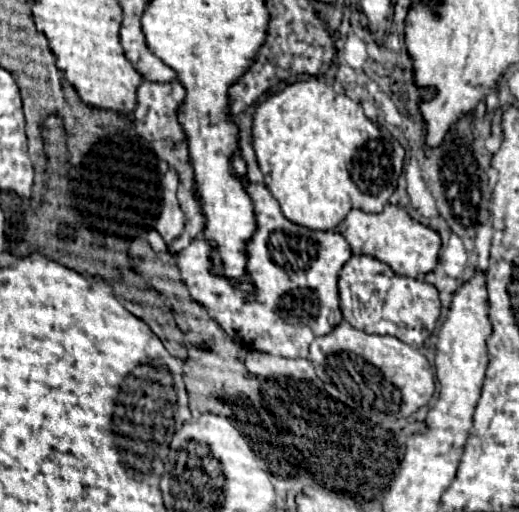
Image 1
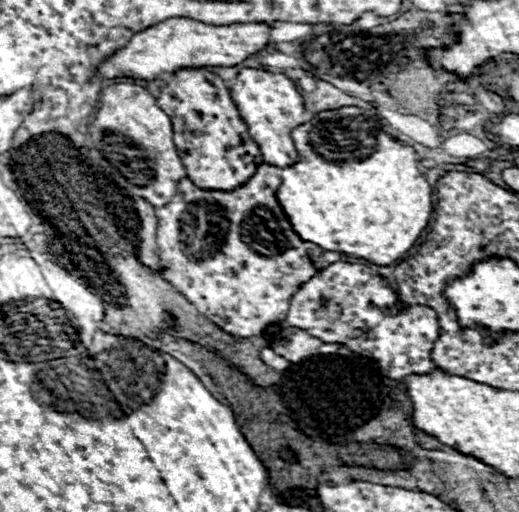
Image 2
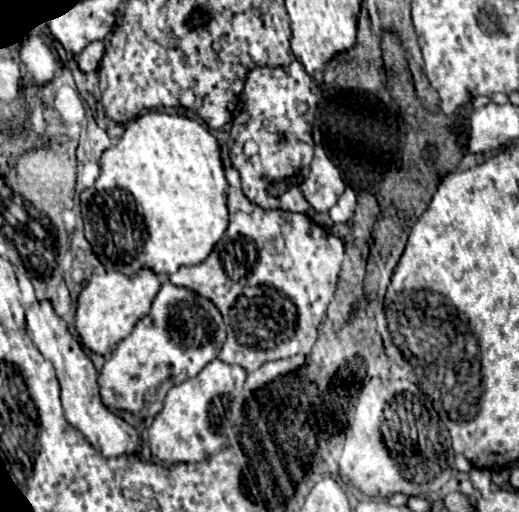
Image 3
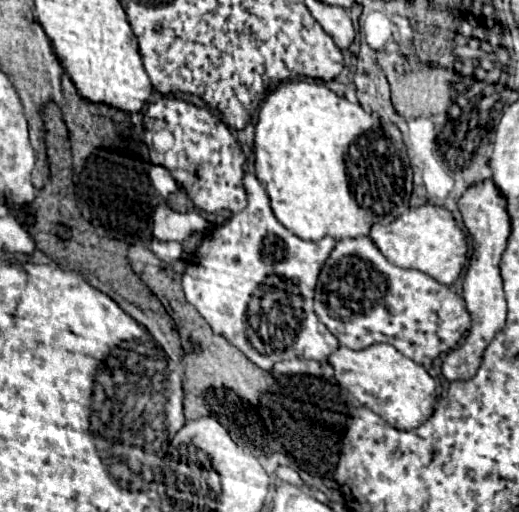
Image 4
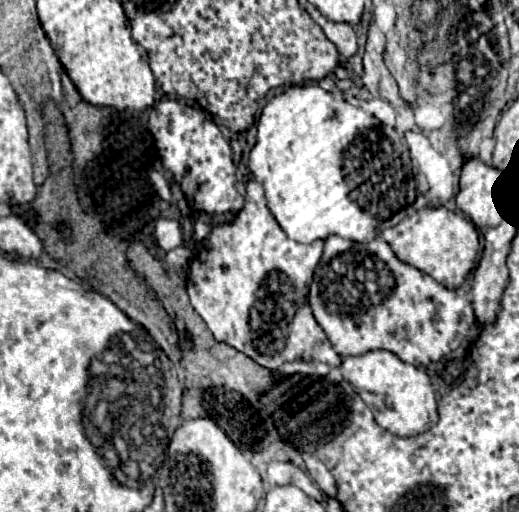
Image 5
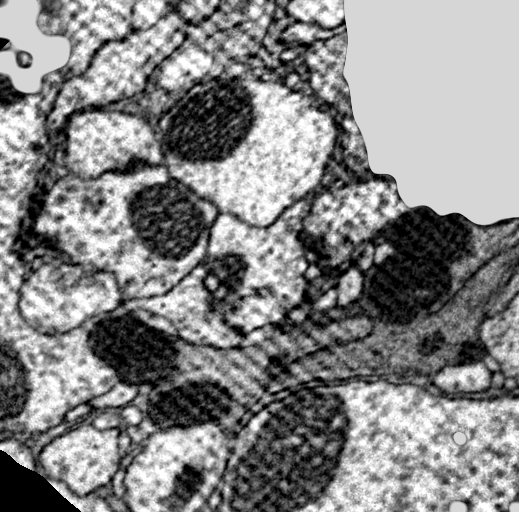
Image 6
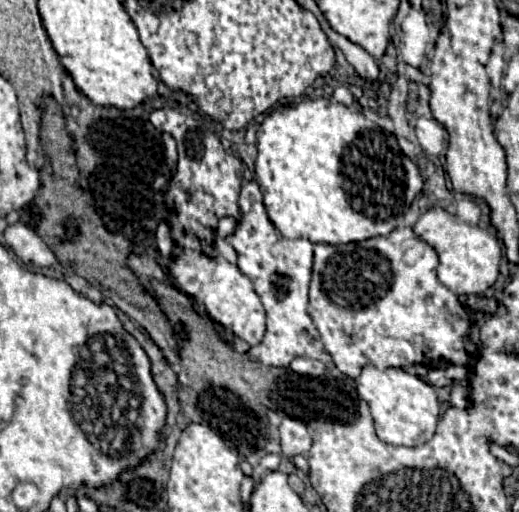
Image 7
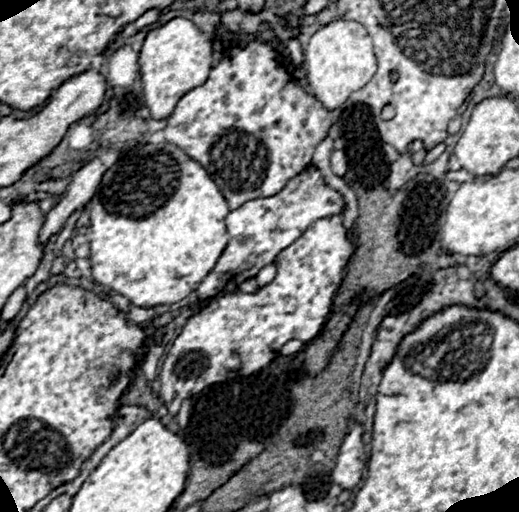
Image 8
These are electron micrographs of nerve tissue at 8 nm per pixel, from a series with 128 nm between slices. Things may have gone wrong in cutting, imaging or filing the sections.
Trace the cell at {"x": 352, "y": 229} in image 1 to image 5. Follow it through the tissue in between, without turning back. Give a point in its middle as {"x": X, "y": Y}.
{"x": 434, "y": 240}

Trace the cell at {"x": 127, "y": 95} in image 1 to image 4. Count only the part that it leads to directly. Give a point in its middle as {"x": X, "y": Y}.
{"x": 88, "y": 29}

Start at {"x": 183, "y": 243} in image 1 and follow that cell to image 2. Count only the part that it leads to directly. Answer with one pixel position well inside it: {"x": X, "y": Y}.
{"x": 346, "y": 303}

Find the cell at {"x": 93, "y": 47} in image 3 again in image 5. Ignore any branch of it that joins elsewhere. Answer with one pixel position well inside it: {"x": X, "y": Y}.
{"x": 341, "y": 34}

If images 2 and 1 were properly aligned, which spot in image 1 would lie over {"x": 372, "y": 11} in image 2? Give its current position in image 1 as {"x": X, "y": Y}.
{"x": 501, "y": 135}

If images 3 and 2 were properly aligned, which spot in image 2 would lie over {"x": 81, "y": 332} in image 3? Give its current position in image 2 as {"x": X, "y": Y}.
{"x": 257, "y": 62}

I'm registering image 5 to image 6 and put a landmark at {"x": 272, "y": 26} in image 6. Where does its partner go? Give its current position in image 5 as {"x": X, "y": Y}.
{"x": 378, "y": 58}

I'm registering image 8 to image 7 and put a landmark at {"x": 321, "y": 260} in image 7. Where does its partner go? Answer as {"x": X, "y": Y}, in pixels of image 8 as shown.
{"x": 238, "y": 198}

